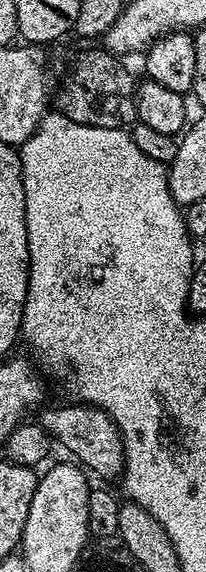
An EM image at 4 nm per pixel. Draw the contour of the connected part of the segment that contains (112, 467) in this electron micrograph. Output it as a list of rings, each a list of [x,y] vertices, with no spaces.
[[[71,405],[60,406],[57,410],[48,410],[44,415],[39,415],[40,425],[59,445],[61,442],[73,454],[69,455],[81,467],[87,468],[93,475],[96,473],[100,478],[119,479],[124,472],[124,437],[120,435],[114,420],[106,411],[97,406]]]

